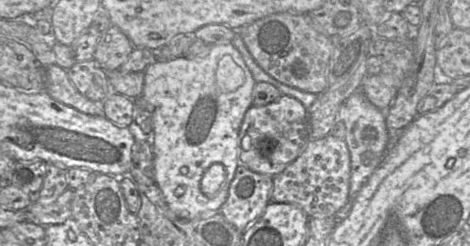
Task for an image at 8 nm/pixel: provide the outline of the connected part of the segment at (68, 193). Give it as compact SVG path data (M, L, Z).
M72 189L65 190L49 204L41 204L34 197L29 207L24 210L27 219L42 226L62 224L72 216Z

